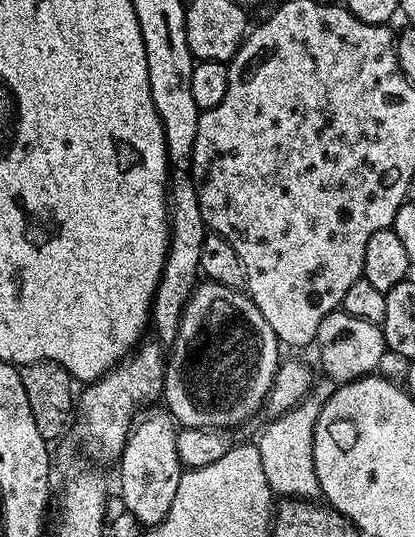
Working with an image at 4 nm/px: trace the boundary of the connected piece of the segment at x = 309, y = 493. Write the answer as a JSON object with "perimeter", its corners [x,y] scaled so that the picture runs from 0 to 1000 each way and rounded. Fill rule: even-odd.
{"perimeter":[[[776,708],[749,724],[718,756],[708,756],[689,771],[672,771],[648,780],[651,788],[631,801],[631,810],[617,818],[629,862],[646,901],[663,922],[680,927],[735,927],[757,931],[769,926],[766,888],[757,877],[757,799],[783,749],[805,736],[810,719],[802,709]]]}

